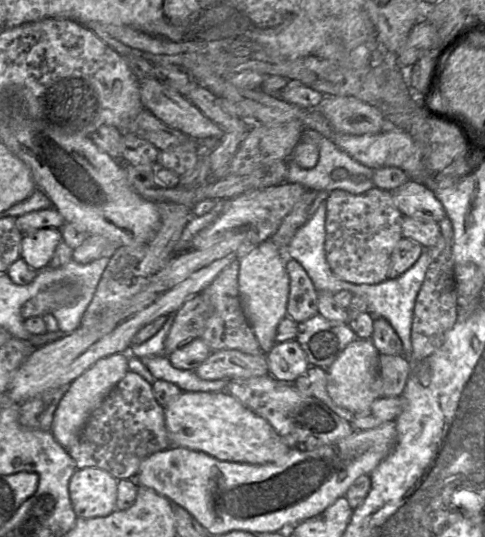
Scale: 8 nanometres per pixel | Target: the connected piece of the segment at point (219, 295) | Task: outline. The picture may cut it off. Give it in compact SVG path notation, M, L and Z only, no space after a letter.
M239 261L232 262L202 291L212 305L213 312L200 338L203 339L212 352L239 350L250 355L258 355L262 351L240 303L238 287L239 269Z

